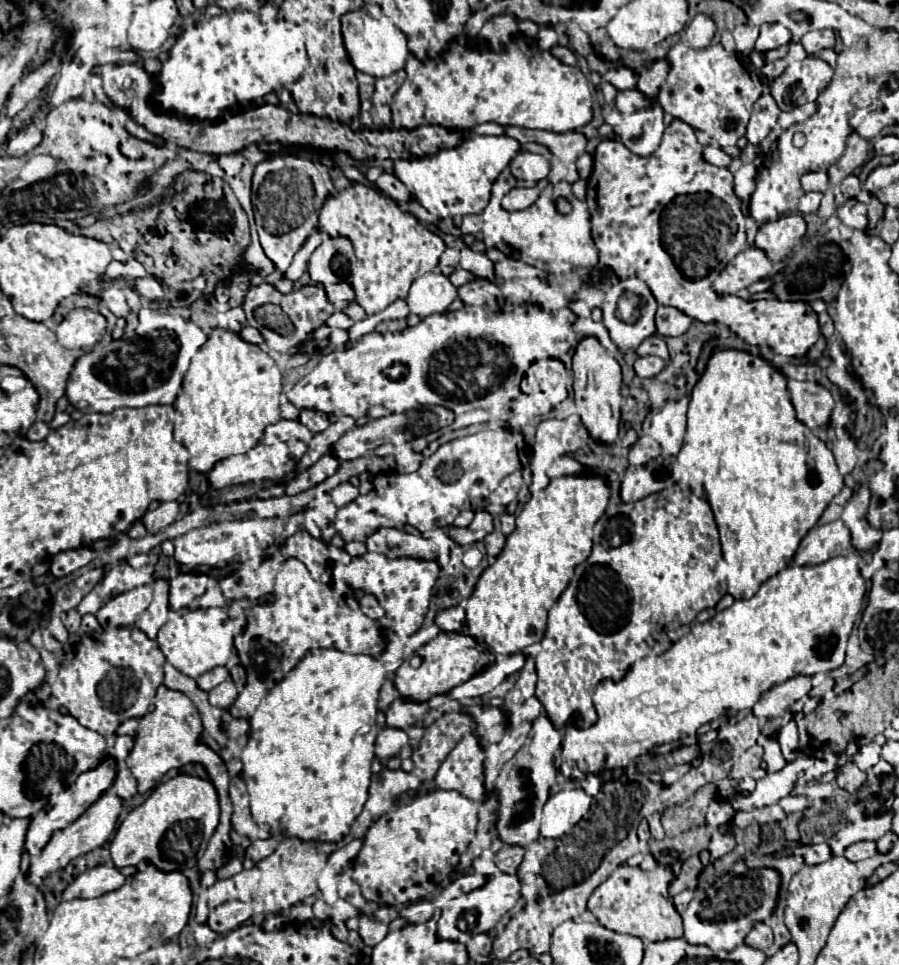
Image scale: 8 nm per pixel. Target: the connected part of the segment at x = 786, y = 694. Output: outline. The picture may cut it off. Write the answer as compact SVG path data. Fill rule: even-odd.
M799 674L797 678L789 678L789 682L781 682L773 686L773 690L767 690L753 706L753 714L757 718L779 718L785 714L785 710L795 704L799 698L807 696L811 690L811 678Z

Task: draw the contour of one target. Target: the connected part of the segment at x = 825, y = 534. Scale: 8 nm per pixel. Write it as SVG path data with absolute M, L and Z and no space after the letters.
M829 522L829 524L817 524L813 526L807 536L803 538L803 542L799 544L797 552L795 552L795 562L799 564L821 564L821 562L827 562L829 558L835 558L835 556L841 556L841 554L847 554L849 548L853 550L853 546L849 544L849 530L843 522Z

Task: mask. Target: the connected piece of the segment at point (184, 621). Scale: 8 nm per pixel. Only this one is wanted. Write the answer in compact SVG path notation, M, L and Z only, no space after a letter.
M205 608L205 610L185 610L175 612L161 626L157 634L157 646L163 650L165 658L185 676L199 678L215 666L225 666L233 650L233 638L237 630L233 620L223 608Z

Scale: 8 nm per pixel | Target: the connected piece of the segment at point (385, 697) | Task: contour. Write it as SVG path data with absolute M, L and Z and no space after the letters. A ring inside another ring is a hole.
M387 680L385 684L383 684L383 688L381 688L381 698L379 698L379 706L383 708L383 710L387 710L389 708L389 704L395 700L399 696L399 690L397 690L397 686L393 684L393 680Z

